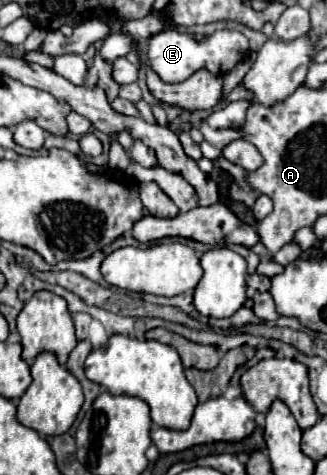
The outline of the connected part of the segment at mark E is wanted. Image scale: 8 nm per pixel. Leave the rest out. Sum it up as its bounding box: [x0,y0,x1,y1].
[149,30,249,84]

